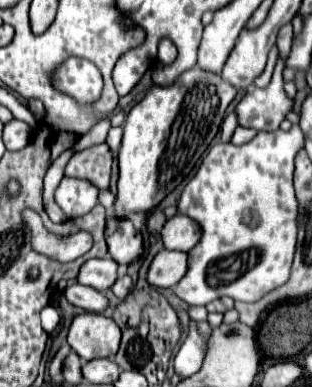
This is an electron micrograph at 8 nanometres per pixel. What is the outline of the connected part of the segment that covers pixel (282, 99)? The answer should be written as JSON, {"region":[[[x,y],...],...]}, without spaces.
{"region":[[[277,59],[273,79],[265,89],[249,89],[237,103],[237,123],[257,131],[277,131],[285,115],[291,111],[293,101],[283,91],[283,59]]]}

